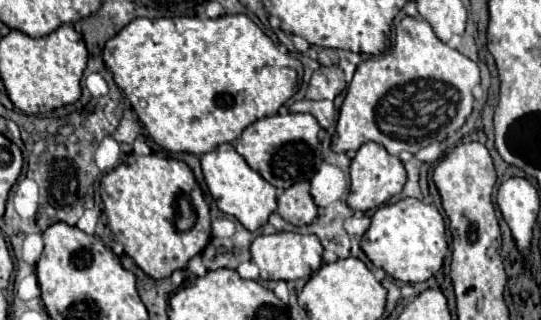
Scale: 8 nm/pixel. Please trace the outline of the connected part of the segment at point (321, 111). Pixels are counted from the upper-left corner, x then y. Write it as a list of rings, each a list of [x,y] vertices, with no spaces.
[[[301,100],[291,106],[291,112],[307,112],[315,116],[321,128],[329,128],[335,124],[335,108],[331,100]]]

